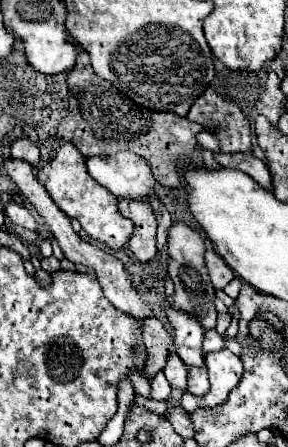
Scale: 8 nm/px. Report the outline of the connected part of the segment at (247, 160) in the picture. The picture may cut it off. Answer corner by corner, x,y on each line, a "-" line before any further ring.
216,153
216,161
222,167
234,167
244,171
246,175
250,175
258,185
262,185
264,189
272,189
272,179
270,179
270,171
266,167
266,163
250,153

